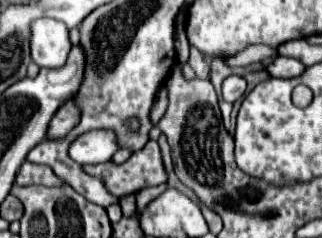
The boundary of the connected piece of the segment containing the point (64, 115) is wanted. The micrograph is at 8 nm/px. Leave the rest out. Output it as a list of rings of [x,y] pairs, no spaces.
[[[66,101],[58,113],[52,117],[50,121],[50,129],[48,129],[48,139],[58,139],[58,137],[66,137],[76,125],[80,123],[80,107],[76,105],[76,101]]]

